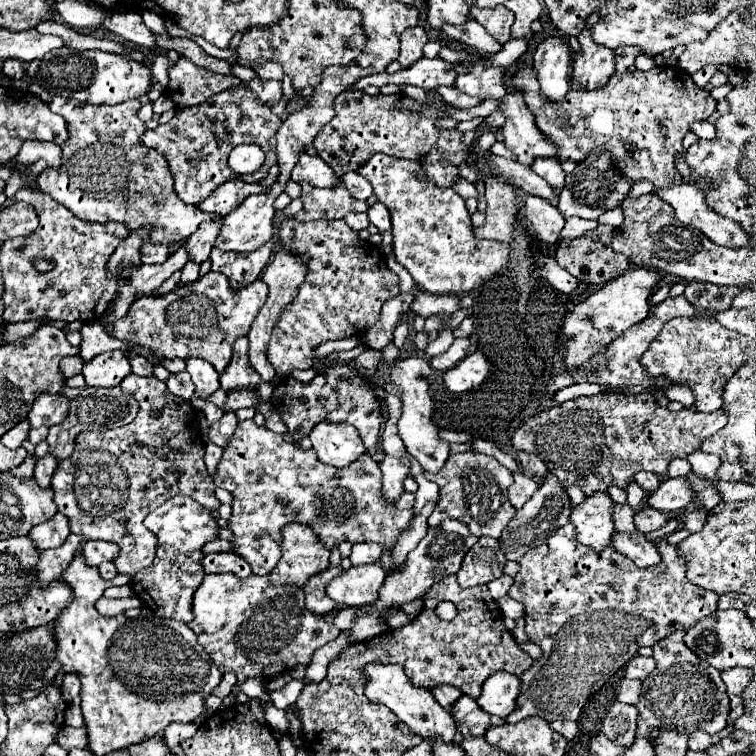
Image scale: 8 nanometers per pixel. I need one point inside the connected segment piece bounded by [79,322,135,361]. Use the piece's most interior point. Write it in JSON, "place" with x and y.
{"place":[94,340]}

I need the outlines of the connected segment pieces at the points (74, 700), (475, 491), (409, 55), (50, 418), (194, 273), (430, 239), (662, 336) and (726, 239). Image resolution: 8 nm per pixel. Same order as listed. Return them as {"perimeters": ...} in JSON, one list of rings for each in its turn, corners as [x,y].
{"perimeters":[[[[65,673],[63,677],[63,685],[61,685],[61,691],[63,691],[63,697],[69,705],[79,705],[79,689],[81,689],[81,683],[79,683],[79,677],[75,673]]],[[[475,451],[453,453],[445,461],[443,469],[435,475],[427,473],[427,479],[439,485],[439,501],[429,517],[431,527],[439,525],[443,519],[459,519],[465,525],[469,525],[471,533],[475,533],[477,537],[487,535],[497,539],[515,515],[513,505],[507,501],[507,489],[513,483],[513,475],[509,469],[505,469],[497,459],[489,455]]],[[[409,27],[403,31],[401,37],[401,53],[399,53],[399,63],[401,65],[413,65],[417,59],[423,57],[423,45],[429,41],[427,33],[423,27]]],[[[41,393],[35,399],[33,409],[29,411],[27,419],[31,427],[53,427],[65,421],[69,411],[69,399],[61,397],[61,395],[49,395],[49,393]]],[[[188,261],[182,269],[182,275],[179,283],[182,285],[186,285],[198,279],[199,267],[200,265],[197,265],[197,263],[193,261]]],[[[377,153],[359,173],[373,185],[377,199],[391,211],[393,253],[421,289],[437,295],[461,295],[475,291],[507,265],[511,245],[475,241],[475,237],[471,237],[473,225],[465,199],[453,189],[439,189],[437,185],[419,181],[417,161],[403,161]]],[[[679,317],[665,323],[663,331],[649,343],[649,349],[641,357],[641,365],[651,377],[665,377],[675,385],[681,377],[681,381],[693,391],[695,407],[709,413],[721,409],[723,385],[746,362],[745,349],[748,345],[749,335],[729,331],[711,317]]],[[[693,183],[659,189],[659,197],[675,209],[675,215],[683,225],[699,229],[715,244],[729,248],[753,247],[751,237],[743,233],[735,221],[715,215],[703,205],[703,191]]]]}

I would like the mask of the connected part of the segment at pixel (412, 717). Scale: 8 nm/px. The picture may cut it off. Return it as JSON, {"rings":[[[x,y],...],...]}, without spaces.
{"rings":[[[367,663],[363,667],[363,675],[365,675],[365,695],[375,701],[375,703],[383,703],[387,705],[411,731],[415,731],[421,737],[443,737],[443,741],[453,743],[455,737],[455,721],[451,717],[451,713],[447,709],[443,709],[427,689],[415,687],[411,681],[407,681],[407,675],[403,671],[403,665],[395,663]]]}

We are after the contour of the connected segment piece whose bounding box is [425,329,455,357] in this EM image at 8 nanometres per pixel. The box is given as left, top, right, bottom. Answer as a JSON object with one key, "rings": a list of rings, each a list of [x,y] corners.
{"rings":[[[449,329],[439,331],[437,341],[431,341],[431,343],[425,347],[425,355],[427,355],[427,357],[435,357],[435,355],[439,355],[439,353],[445,353],[445,351],[451,347],[453,339],[455,339],[455,337],[453,337],[453,333],[451,333]]]}

